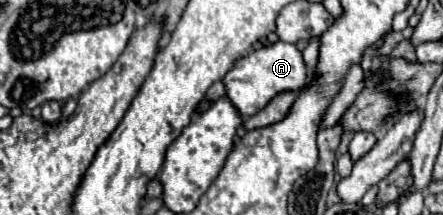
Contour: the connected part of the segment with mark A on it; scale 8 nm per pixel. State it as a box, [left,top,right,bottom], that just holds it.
[224,42,310,118]

